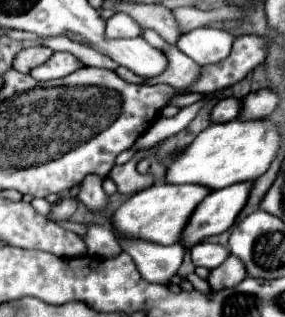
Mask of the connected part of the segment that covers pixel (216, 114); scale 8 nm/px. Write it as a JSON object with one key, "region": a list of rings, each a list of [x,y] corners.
{"region":[[[220,99],[212,111],[212,121],[214,123],[226,123],[226,121],[232,121],[240,115],[242,111],[242,101],[240,99]]]}

